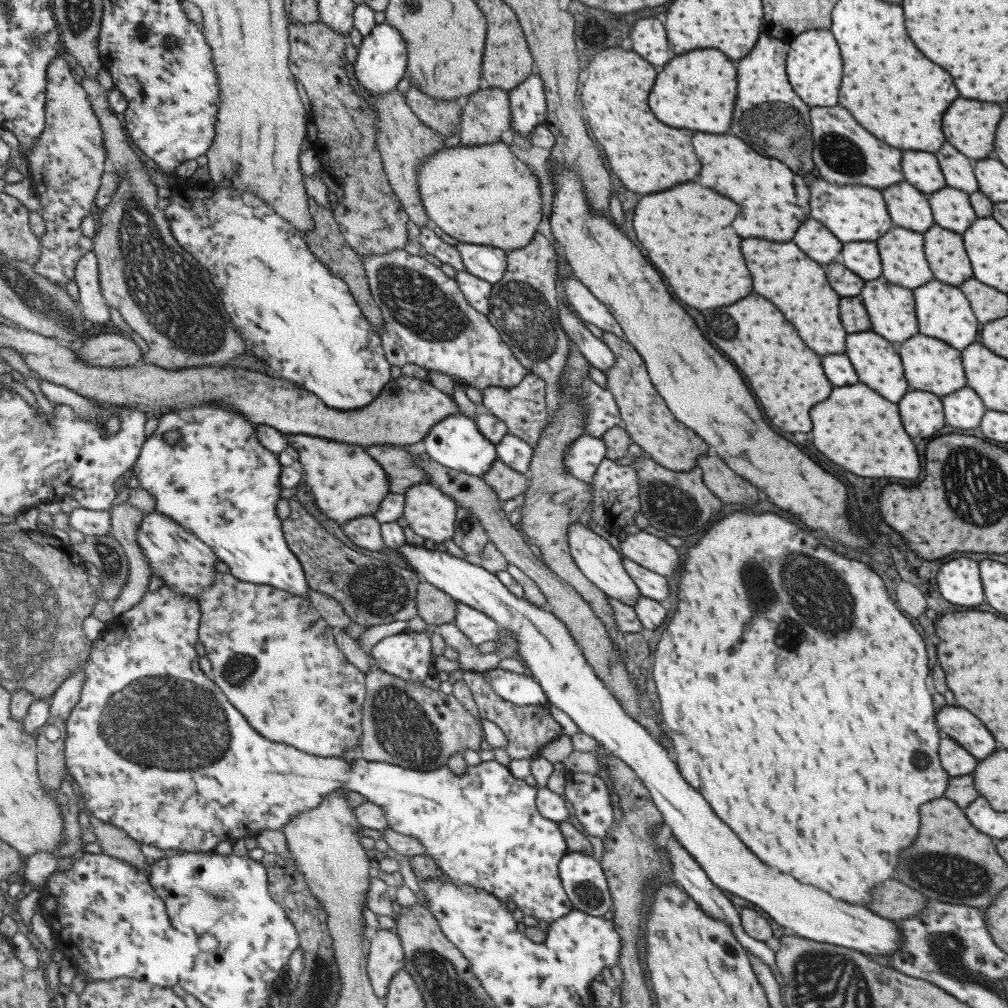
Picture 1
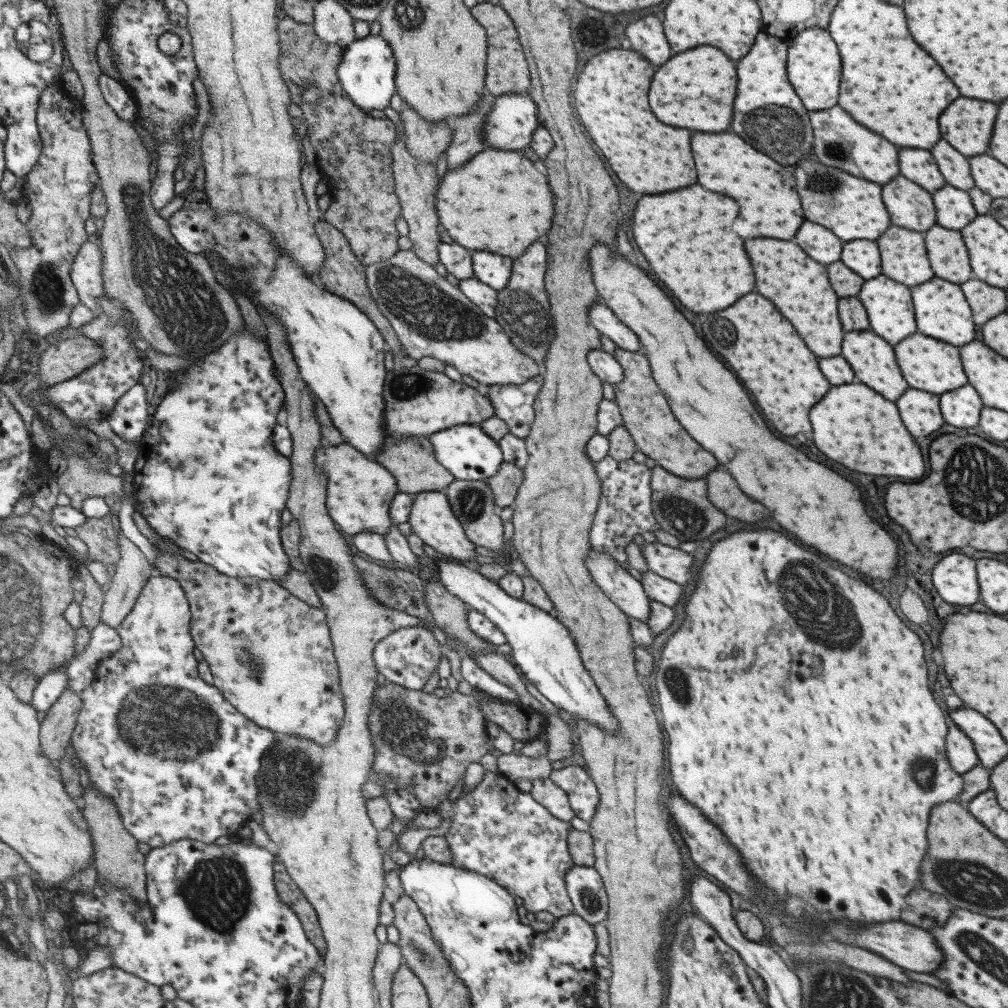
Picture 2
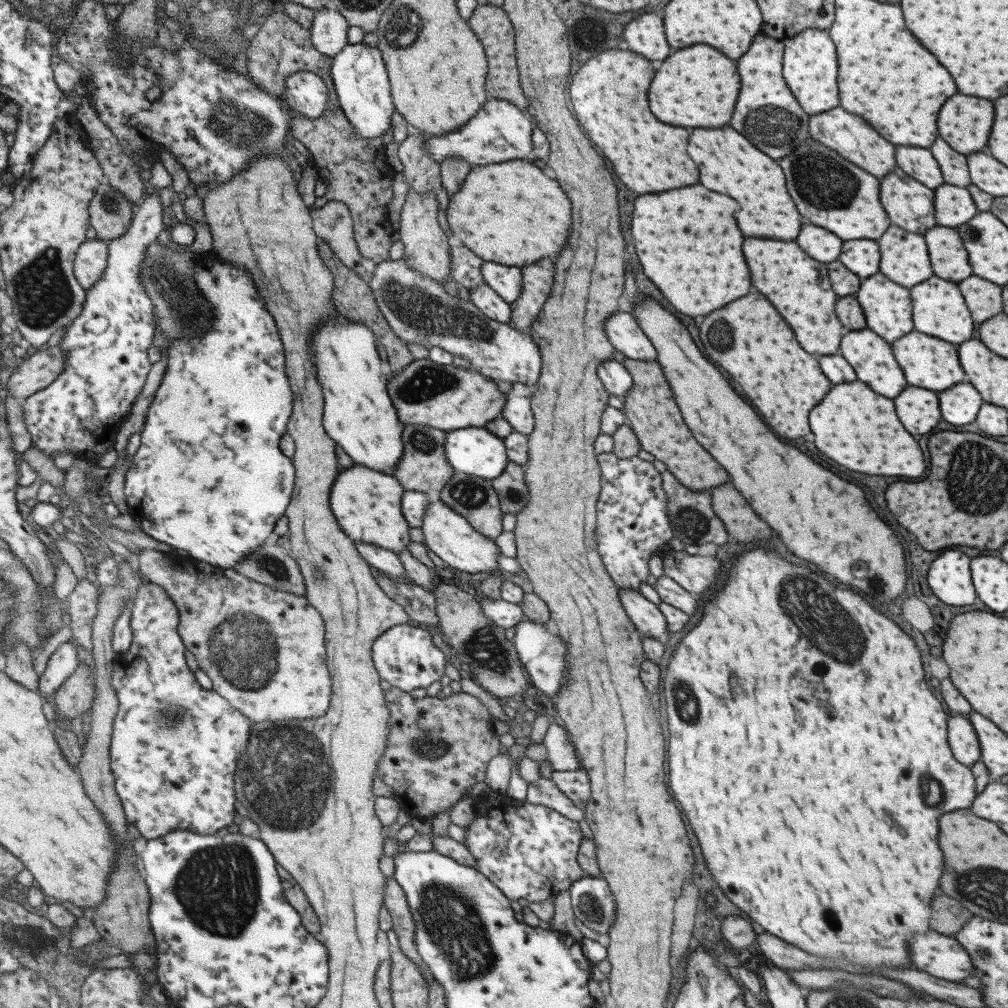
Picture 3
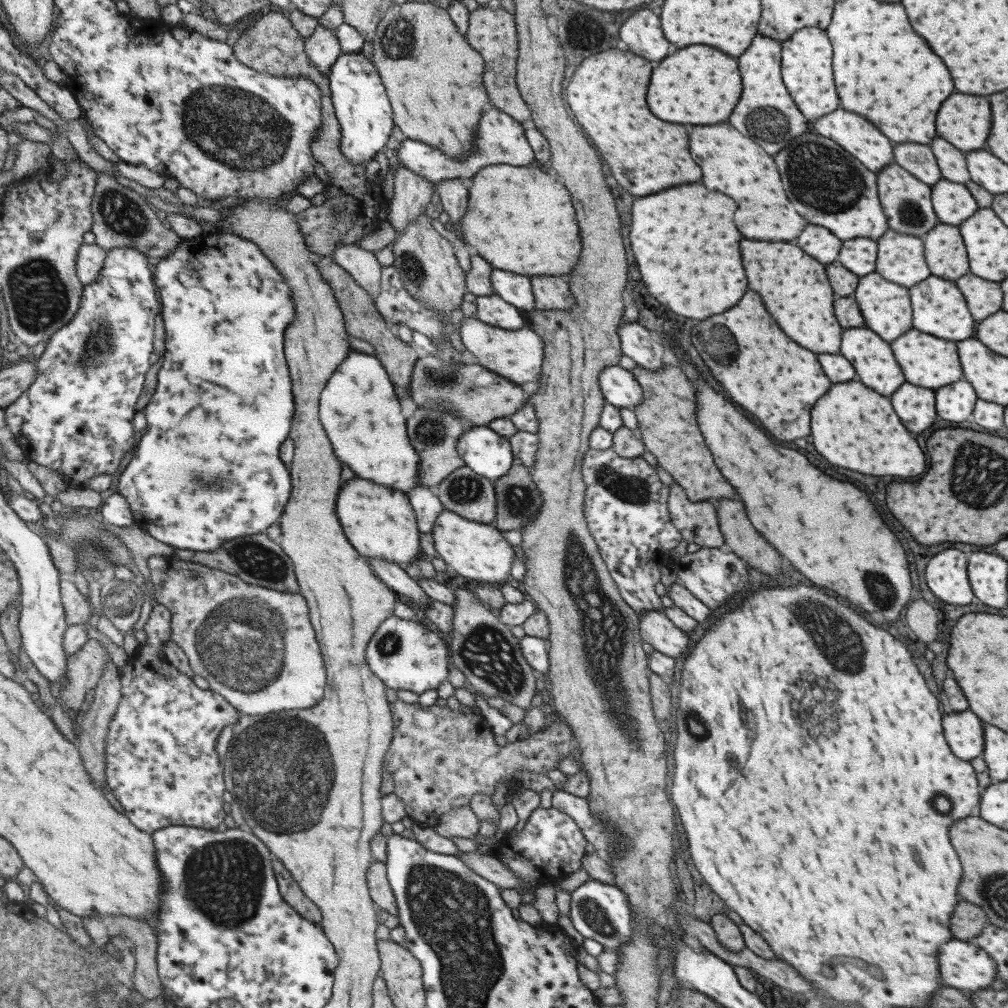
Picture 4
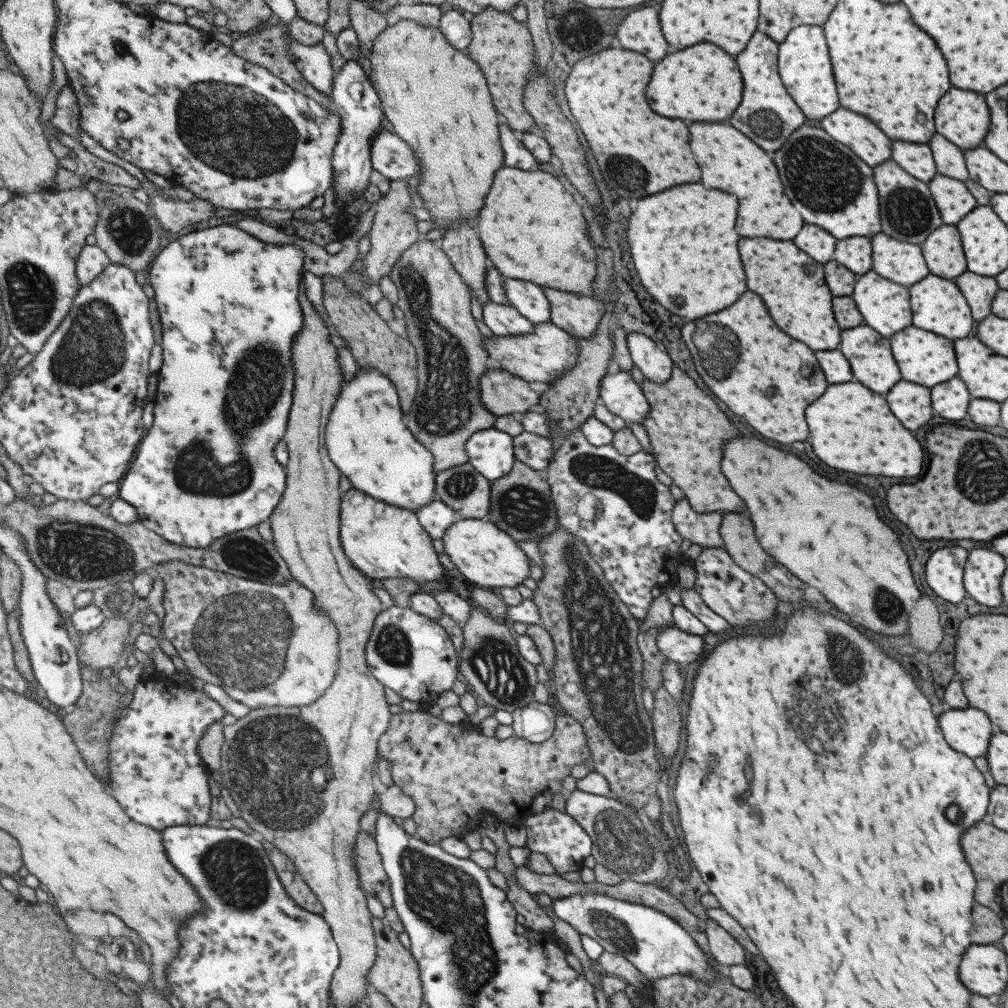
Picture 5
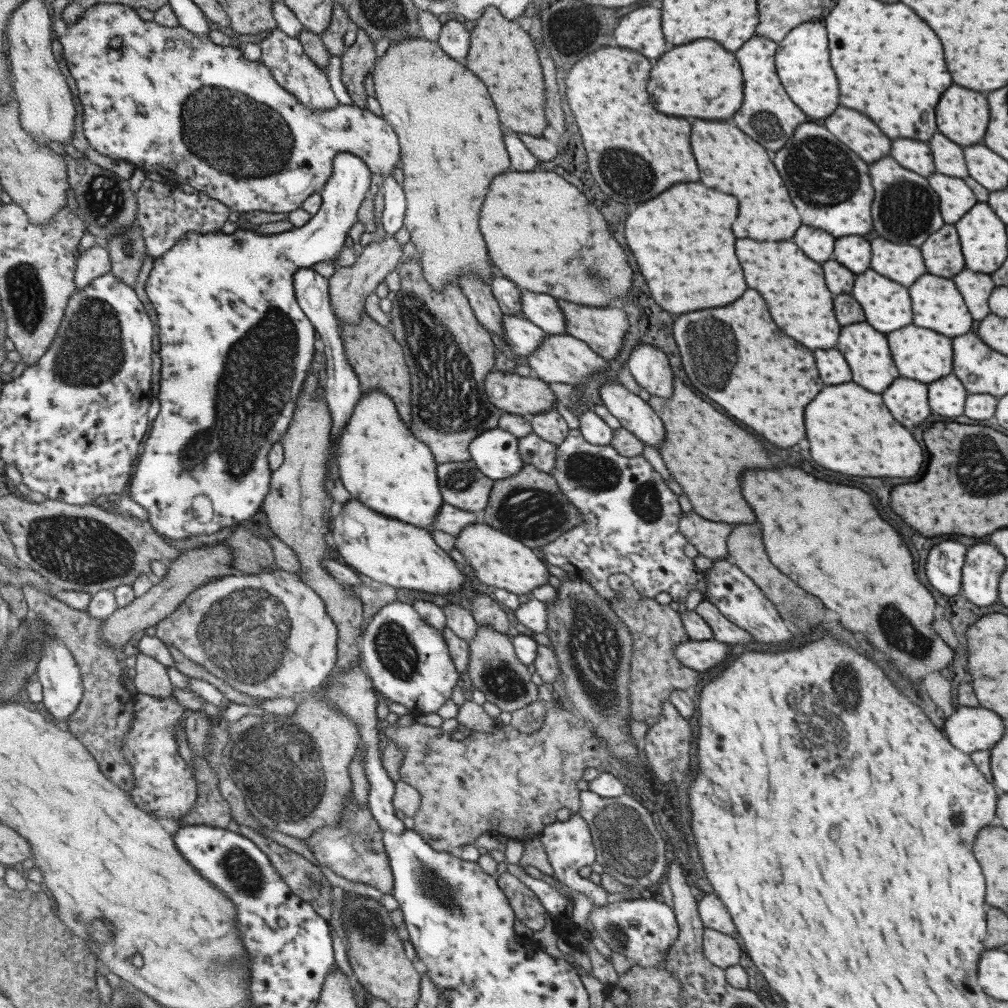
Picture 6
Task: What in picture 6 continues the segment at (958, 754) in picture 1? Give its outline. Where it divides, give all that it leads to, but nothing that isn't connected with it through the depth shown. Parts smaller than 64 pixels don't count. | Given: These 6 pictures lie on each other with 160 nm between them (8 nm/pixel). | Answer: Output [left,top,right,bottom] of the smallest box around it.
[943,706,1003,755]

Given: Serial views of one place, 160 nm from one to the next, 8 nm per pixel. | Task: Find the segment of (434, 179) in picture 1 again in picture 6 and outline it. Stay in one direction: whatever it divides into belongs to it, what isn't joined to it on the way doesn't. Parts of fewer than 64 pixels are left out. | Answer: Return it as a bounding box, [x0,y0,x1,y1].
[483,172,631,307]

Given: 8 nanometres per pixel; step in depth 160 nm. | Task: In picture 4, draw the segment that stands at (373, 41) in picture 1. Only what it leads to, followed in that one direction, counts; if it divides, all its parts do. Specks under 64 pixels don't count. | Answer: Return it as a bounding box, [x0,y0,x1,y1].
[330,53,395,164]

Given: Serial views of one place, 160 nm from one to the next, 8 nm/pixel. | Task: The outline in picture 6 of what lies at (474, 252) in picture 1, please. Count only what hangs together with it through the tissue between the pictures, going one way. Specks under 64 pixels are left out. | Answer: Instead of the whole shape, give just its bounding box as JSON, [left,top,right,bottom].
[520,290,565,333]

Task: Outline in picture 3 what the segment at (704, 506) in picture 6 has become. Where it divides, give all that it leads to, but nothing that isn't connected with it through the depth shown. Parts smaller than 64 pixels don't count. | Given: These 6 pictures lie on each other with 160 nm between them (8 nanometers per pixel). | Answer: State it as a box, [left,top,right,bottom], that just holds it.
[621,357,727,492]

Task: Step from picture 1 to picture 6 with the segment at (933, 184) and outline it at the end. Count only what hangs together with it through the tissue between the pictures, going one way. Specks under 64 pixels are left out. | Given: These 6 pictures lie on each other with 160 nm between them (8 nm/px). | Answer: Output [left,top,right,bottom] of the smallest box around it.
[891,140,935,178]

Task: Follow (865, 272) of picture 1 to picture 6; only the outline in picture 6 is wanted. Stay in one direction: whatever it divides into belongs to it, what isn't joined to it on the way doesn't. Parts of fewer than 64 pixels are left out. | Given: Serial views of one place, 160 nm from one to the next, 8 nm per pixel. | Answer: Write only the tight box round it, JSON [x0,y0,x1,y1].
[833,236,869,274]

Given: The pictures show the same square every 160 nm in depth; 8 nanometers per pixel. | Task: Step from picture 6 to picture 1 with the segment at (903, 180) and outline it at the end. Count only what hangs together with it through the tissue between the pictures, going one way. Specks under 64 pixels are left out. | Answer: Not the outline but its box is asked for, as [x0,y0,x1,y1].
[881,182,931,232]

